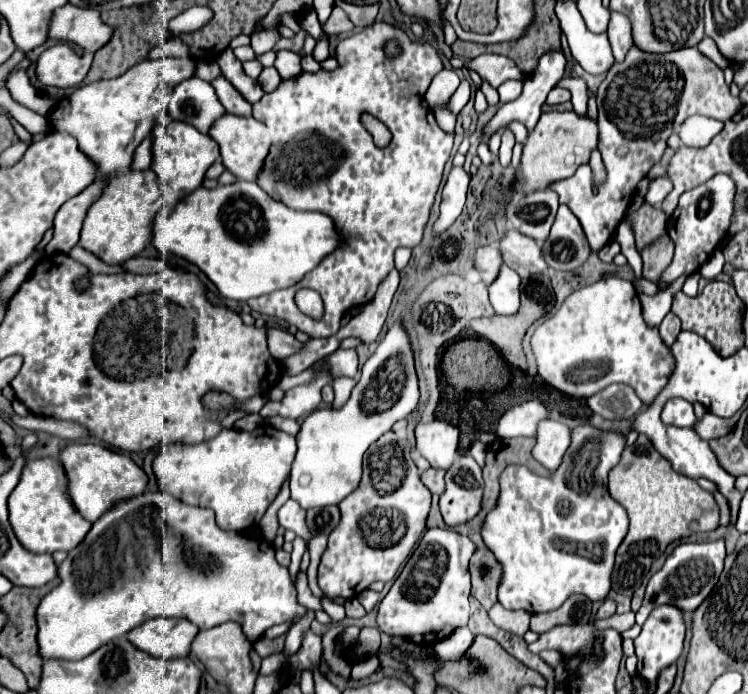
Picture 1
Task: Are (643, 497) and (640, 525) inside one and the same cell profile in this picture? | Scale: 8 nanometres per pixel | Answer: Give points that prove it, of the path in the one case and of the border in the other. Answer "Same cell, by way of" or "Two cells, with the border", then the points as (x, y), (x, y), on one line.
Same cell, by way of (645, 511)

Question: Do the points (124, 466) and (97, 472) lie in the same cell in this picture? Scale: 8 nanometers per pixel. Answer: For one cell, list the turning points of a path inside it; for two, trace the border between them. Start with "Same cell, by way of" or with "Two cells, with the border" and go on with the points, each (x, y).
Same cell, by way of (106, 463)

